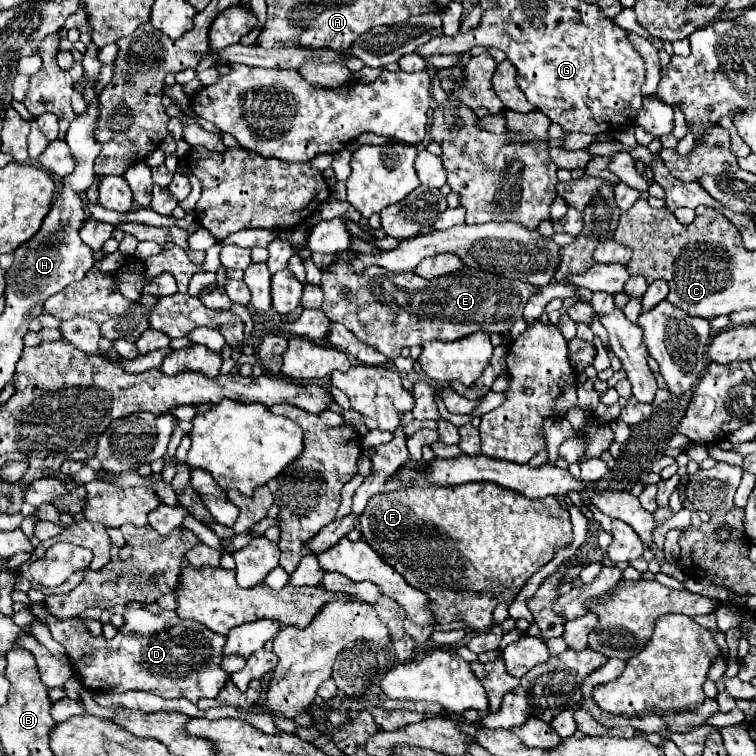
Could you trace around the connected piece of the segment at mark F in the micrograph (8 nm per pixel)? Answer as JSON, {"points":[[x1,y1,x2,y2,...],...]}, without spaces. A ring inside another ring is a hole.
{"points":[[470,482,464,486,446,488,406,488,376,494,368,500,368,506,358,520,362,538,374,548,374,552,378,552,386,564,398,570,410,586,430,596,430,608,440,624,462,620,478,632,490,626,492,610,498,602,510,602,526,580,552,558,554,550,572,540,570,514,554,496,530,500,492,482]]}

